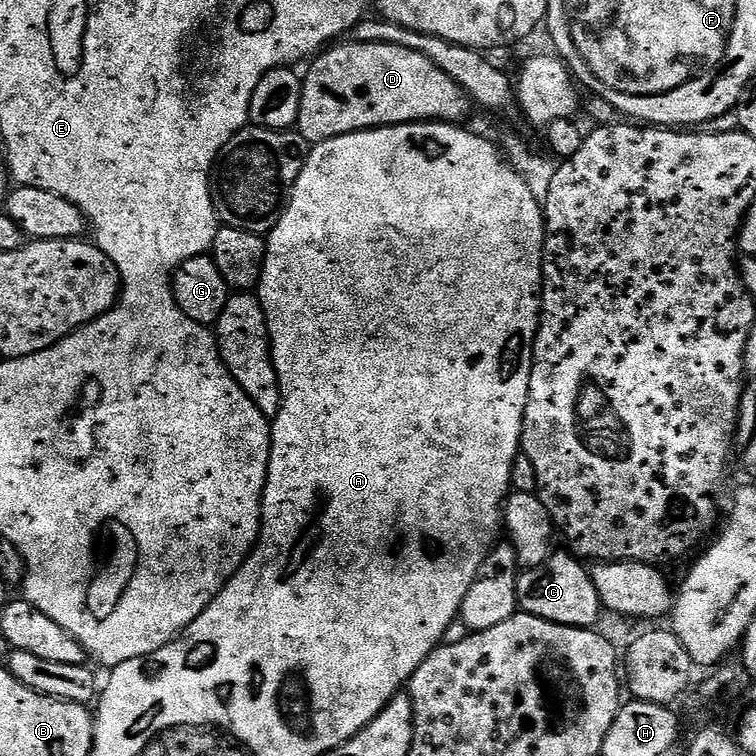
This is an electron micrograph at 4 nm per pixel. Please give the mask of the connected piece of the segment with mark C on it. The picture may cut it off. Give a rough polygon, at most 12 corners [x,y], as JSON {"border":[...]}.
{"border":[[571,551],[521,571],[519,611],[595,629],[602,605]]}

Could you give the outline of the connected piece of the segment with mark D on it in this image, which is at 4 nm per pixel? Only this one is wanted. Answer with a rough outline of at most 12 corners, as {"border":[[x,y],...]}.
{"border":[[340,42],[302,76],[312,146],[468,116],[430,58]]}

